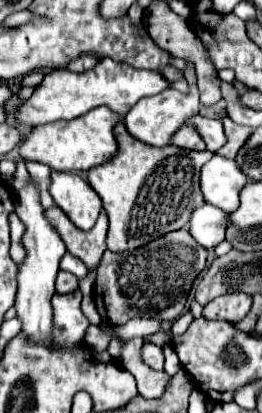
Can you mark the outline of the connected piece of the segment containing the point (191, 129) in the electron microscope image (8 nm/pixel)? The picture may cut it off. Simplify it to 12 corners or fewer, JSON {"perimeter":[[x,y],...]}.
{"perimeter":[[184,124],[170,144],[186,150],[206,150],[196,126]]}

